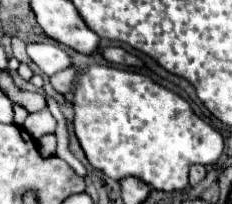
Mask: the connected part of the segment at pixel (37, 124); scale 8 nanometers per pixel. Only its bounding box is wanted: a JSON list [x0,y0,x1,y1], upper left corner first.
[23,108,57,140]

